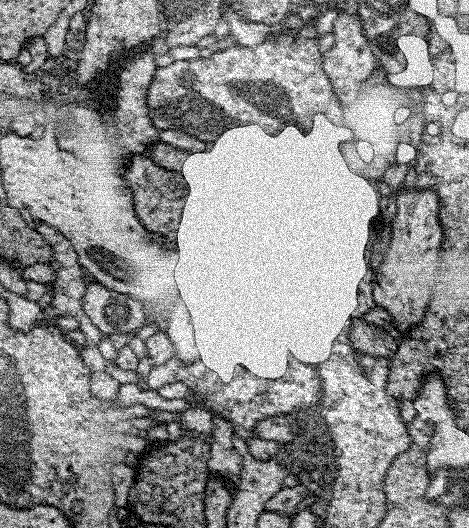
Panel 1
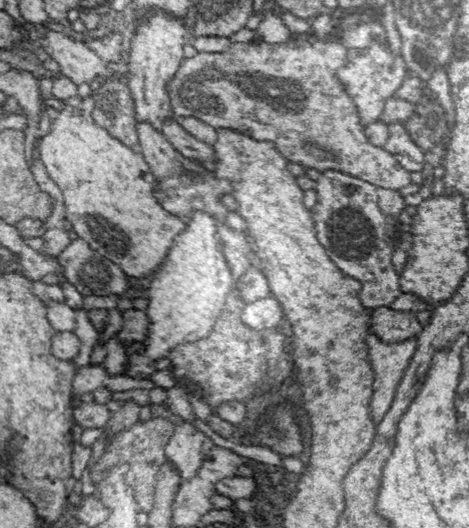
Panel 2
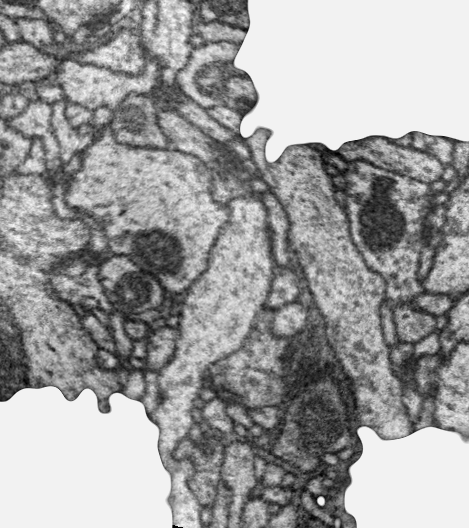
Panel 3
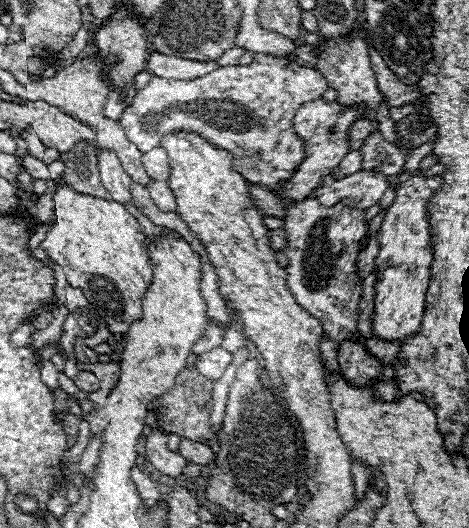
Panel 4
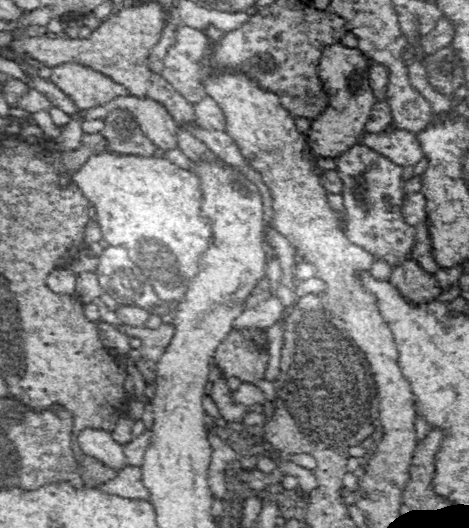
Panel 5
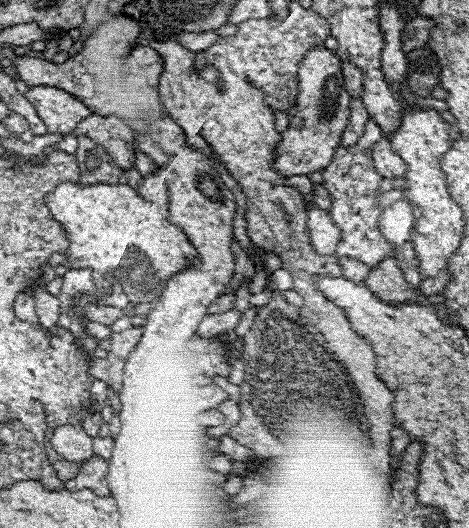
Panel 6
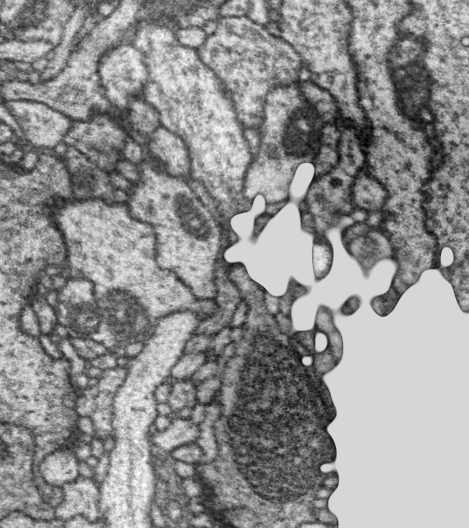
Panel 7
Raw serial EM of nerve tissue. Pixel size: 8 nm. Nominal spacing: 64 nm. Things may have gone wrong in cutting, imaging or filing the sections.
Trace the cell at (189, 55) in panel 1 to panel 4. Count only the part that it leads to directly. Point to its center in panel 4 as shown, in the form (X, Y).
(166, 66)

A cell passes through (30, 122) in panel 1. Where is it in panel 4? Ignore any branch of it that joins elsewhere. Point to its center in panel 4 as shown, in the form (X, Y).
(38, 169)

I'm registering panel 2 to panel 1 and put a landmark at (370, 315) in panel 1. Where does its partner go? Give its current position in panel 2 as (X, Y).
(397, 306)

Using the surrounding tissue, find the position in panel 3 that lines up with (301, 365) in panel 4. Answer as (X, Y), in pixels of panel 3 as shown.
(360, 317)

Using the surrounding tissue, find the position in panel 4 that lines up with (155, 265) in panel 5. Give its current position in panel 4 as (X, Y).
(108, 304)

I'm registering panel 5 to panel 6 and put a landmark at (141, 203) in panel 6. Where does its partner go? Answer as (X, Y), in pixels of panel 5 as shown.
(180, 177)

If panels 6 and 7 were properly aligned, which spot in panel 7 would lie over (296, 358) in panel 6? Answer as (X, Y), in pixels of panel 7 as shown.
(280, 388)

